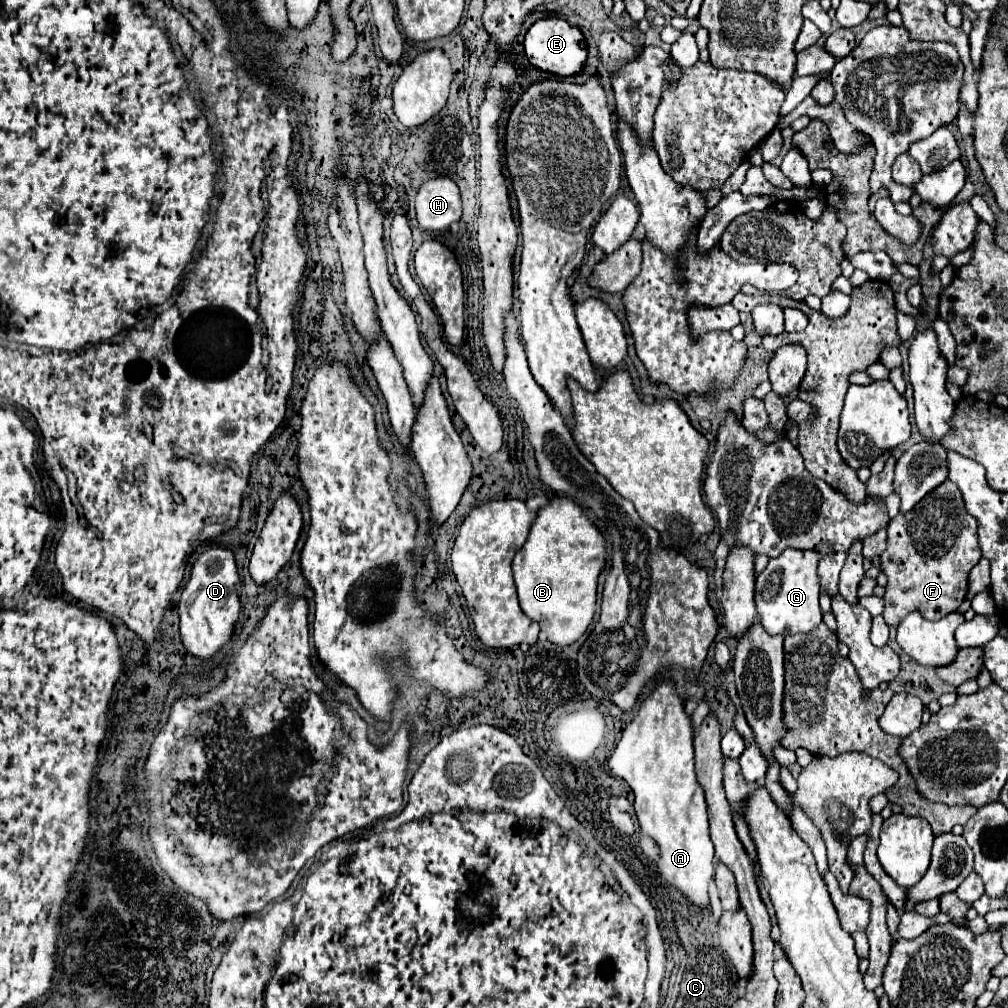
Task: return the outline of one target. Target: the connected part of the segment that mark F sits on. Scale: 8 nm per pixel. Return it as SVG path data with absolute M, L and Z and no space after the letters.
M946 480L940 484L940 488L934 488L908 516L896 516L888 524L888 546L880 556L882 572L888 576L886 594L884 594L884 620L888 626L898 626L900 620L912 612L920 610L924 618L928 620L940 620L946 614L958 610L962 600L968 594L968 574L970 570L980 562L980 544L978 544L978 524L976 520L966 512L964 500L960 496L960 490L956 484Z

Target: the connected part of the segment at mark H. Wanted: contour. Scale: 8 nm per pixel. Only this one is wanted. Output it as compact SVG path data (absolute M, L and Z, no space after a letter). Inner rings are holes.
M434 178L420 186L416 194L416 218L424 230L448 230L462 216L460 192L454 180Z

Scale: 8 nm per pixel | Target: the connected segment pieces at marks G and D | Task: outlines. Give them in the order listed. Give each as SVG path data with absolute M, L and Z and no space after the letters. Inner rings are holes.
M784 550L780 558L772 558L762 574L756 576L756 608L762 628L776 636L792 636L800 632L810 632L822 622L822 612L818 606L820 582L816 576L820 554L812 550Z
M210 546L194 562L190 570L190 580L186 582L182 598L178 602L180 634L190 654L198 658L210 658L226 644L240 614L240 598L238 598L240 584L242 580L238 574L236 556L232 550L226 550L224 546Z

